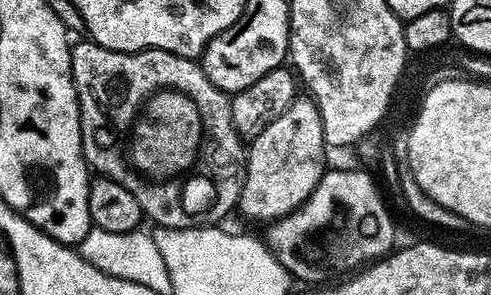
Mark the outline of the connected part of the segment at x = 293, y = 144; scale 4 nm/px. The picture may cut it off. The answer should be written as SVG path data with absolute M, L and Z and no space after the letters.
M302 97L280 112L280 116L276 116L276 120L272 120L272 124L249 143L246 179L236 210L254 222L269 224L299 210L328 169L320 112L309 97Z

